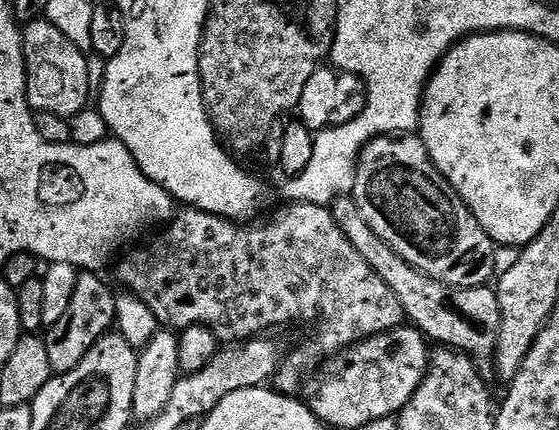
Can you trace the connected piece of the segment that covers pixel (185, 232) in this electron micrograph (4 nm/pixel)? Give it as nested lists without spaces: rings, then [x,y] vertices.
[[[308,202],[287,204],[280,214],[264,222],[259,221],[240,224],[204,210],[180,209],[166,229],[159,232],[164,234],[152,240],[148,250],[130,251],[132,254],[119,266],[119,278],[130,293],[149,304],[160,327],[182,332],[190,326],[208,326],[223,344],[248,341],[260,333],[259,326],[315,322],[311,339],[301,343],[288,358],[286,355],[275,371],[274,389],[281,394],[295,396],[315,369],[316,373],[324,363],[348,346],[387,330],[399,329],[404,325],[405,315],[393,288],[389,288],[389,284],[385,284],[385,280],[381,280],[381,276],[365,264],[365,256],[349,244],[345,232],[341,232],[328,207]]]

